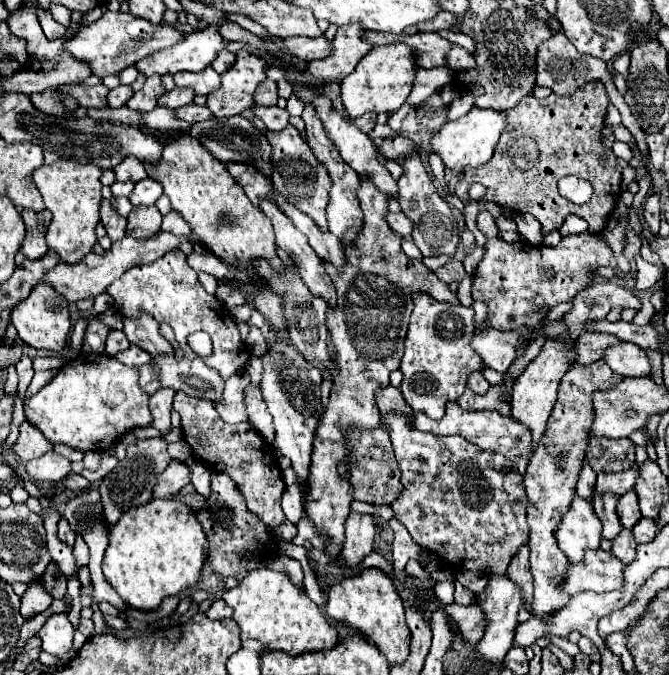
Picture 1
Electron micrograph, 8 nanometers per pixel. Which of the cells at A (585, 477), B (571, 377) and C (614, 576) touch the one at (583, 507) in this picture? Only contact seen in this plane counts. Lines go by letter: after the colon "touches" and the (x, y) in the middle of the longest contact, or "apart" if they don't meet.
A: touches (582, 497)
B: touches (555, 528)
C: touches (583, 554)

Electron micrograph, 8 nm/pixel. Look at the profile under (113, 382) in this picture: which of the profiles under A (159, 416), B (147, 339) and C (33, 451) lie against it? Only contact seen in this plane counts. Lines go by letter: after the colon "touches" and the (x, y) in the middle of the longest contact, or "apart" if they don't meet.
A: touches (149, 410)
B: apart
C: touches (39, 429)

